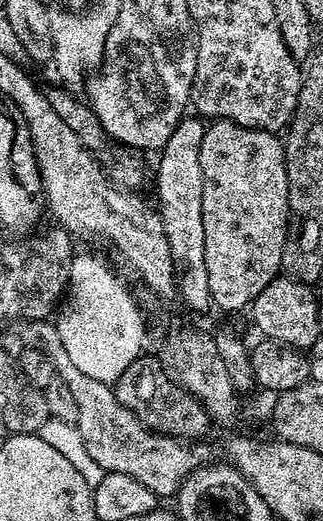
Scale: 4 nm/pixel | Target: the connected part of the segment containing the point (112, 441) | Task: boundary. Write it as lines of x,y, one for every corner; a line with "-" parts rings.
53,320
28,321
21,326
22,342
27,349
38,349
47,353
54,365
54,372
68,383
68,391
72,391
72,399
76,399
78,412
77,426
80,439
84,439
84,447
88,447
88,455
100,463
103,471
120,472
130,475
132,479
144,484
158,499
173,498
182,486
188,474
211,464
210,449
206,443
191,444
181,437
169,437
163,433
153,433
120,399
116,399
113,388
100,379
92,379
79,371
68,359
68,351
64,351
64,343
60,343
58,326

